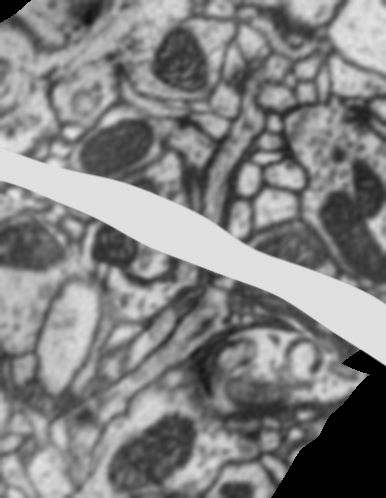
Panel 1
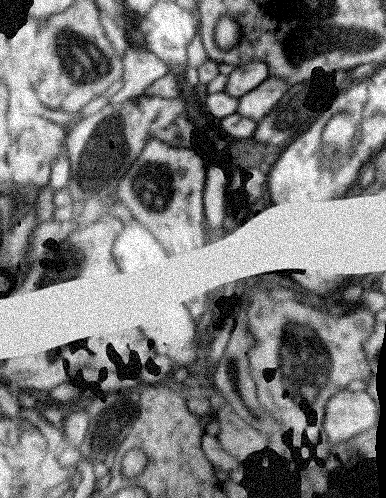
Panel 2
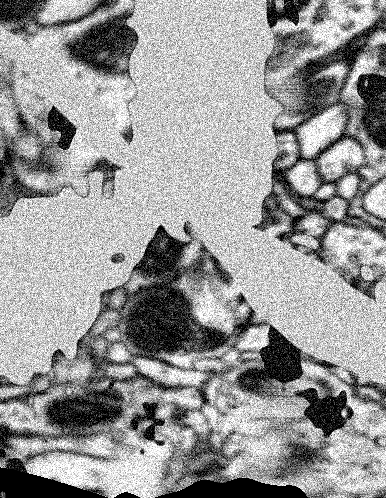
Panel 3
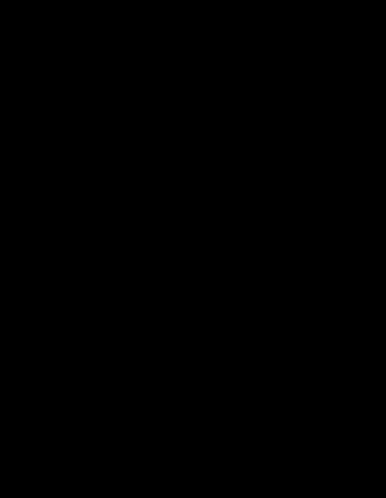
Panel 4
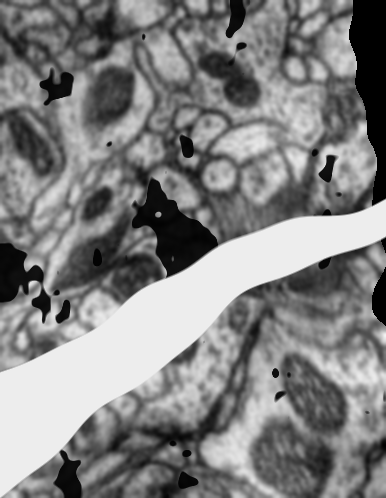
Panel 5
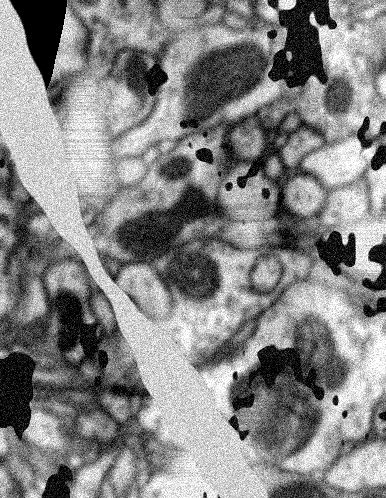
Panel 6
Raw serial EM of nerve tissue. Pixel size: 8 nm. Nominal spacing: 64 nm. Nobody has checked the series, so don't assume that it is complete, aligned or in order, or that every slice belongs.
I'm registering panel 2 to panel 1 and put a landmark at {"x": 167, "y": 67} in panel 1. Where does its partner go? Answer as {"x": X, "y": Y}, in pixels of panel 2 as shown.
{"x": 78, "y": 73}

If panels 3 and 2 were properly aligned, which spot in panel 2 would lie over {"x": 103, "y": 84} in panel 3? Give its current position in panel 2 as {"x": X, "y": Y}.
{"x": 267, "y": 354}

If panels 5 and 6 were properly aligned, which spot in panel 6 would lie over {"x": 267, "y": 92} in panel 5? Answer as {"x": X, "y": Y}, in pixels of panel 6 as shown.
{"x": 360, "y": 105}

